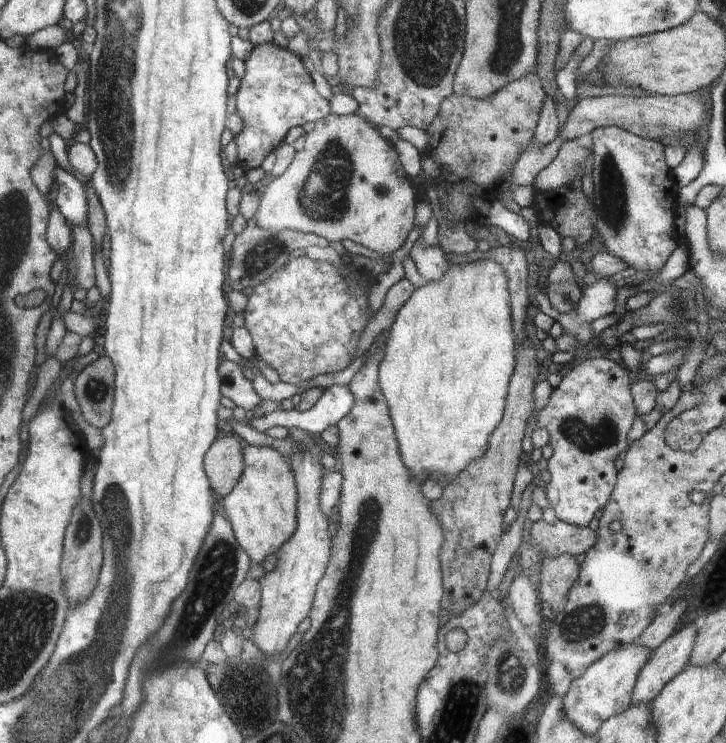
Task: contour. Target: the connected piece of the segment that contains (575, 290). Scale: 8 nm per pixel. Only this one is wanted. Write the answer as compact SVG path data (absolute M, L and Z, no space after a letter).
M563 260L555 263L545 281L546 298L549 299L551 307L561 313L570 312L582 292L571 263Z

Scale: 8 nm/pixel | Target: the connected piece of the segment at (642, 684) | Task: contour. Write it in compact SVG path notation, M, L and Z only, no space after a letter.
M691 623L680 628L658 648L652 650L652 656L640 672L637 684L633 688L631 705L650 704L666 683L690 665L697 635L698 627Z

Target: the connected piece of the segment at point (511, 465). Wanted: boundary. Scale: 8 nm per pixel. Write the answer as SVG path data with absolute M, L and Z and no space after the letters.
M526 340L524 346L518 348L517 368L510 383L509 398L506 399L505 418L498 425L498 432L490 438L490 448L486 447L480 458L462 476L457 476L443 488L441 498L429 502L432 512L441 520L445 530L445 544L441 554L444 568L445 598L442 608L448 612L463 615L484 594L488 574L490 574L490 558L498 540L502 536L502 516L510 504L512 482L518 470L520 446L528 426L528 418L534 410L534 382L538 376L536 354L532 342Z

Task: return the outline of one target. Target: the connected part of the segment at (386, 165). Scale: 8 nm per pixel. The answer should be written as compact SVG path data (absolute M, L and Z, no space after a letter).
M330 112L315 122L314 129L305 135L305 145L296 151L288 168L274 178L268 186L260 187L261 201L254 218L258 226L275 233L282 229L294 229L312 233L330 242L352 240L383 257L396 252L408 232L414 226L414 191L408 173L398 160L398 151L378 134L378 128L355 113L344 116Z

